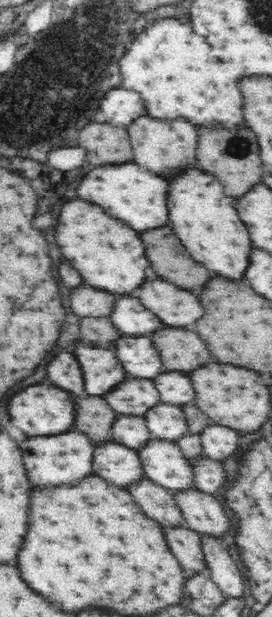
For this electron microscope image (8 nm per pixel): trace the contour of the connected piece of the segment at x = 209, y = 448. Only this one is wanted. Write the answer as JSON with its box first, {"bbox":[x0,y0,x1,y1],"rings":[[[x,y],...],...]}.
{"bbox":[201,426,241,461],"rings":[[[209,426],[201,434],[201,440],[203,440],[204,456],[210,459],[213,458],[213,460],[223,461],[239,452],[241,436],[231,428]]]}

